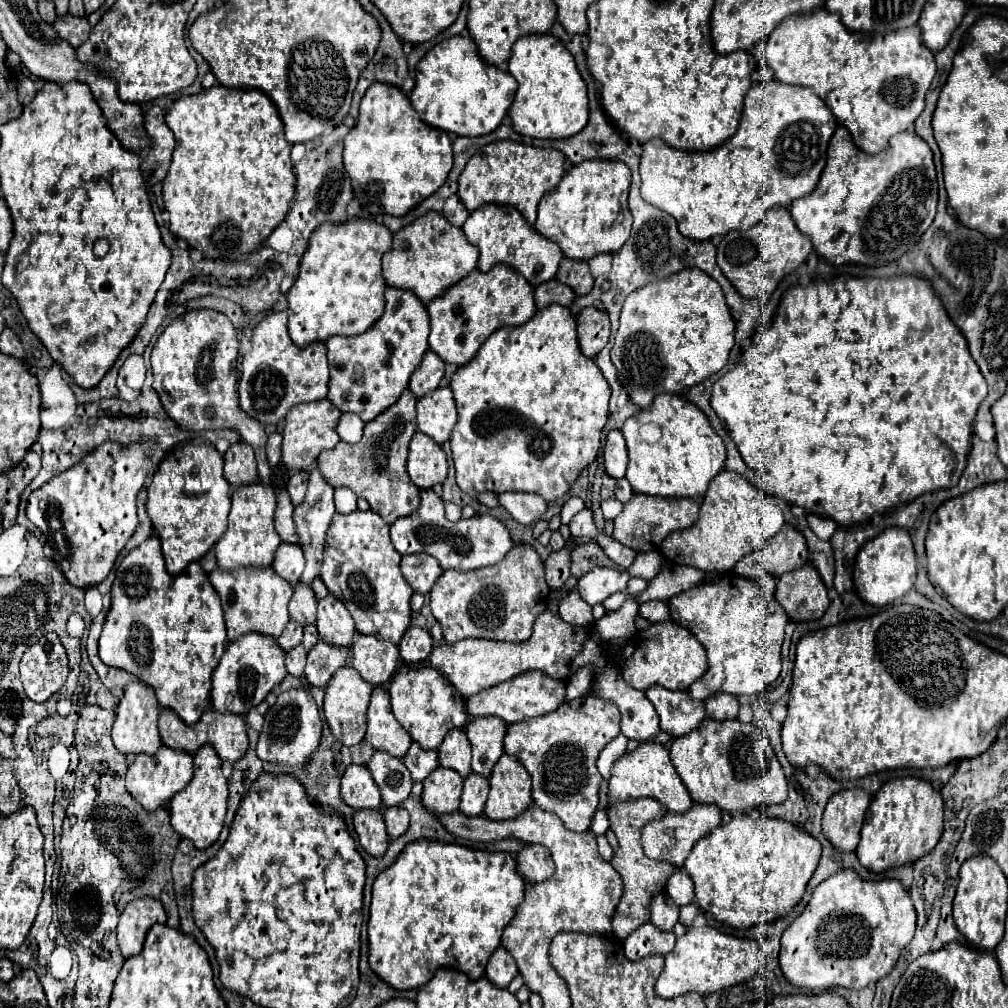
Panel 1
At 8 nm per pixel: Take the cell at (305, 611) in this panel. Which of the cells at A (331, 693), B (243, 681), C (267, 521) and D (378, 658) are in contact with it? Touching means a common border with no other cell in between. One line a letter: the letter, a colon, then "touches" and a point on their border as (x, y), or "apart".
A: apart
B: apart
C: apart
D: apart

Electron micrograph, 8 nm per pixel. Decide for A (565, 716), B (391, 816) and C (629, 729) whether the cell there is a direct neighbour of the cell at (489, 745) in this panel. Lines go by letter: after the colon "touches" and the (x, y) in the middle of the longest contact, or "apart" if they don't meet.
A: touches (503, 739)
B: apart
C: apart

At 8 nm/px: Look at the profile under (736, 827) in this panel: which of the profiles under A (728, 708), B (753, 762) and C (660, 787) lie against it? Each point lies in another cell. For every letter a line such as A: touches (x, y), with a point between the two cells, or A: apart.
A: apart
B: touches (740, 812)
C: apart

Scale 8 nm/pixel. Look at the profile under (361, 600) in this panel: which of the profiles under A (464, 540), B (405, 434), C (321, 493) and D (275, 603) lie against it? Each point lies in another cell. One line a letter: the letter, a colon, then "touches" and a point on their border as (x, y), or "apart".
A: touches (395, 548)
B: touches (379, 515)
C: touches (325, 543)
D: apart

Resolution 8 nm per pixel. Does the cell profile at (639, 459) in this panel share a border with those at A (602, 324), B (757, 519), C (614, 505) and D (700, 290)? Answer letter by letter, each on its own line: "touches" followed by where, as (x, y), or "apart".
A: apart
B: touches (710, 481)
C: apart
D: touches (657, 395)

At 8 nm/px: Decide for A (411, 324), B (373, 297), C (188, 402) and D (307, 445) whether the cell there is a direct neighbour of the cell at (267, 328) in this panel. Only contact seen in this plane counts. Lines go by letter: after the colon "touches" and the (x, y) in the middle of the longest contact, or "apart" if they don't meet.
A: touches (328, 368)
B: touches (293, 340)
C: touches (242, 407)
D: touches (302, 403)

